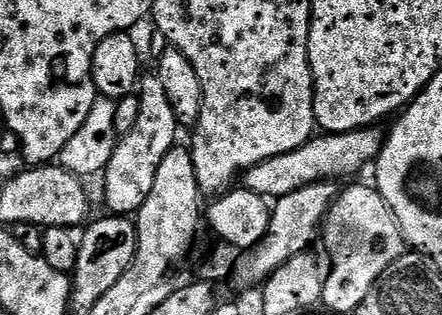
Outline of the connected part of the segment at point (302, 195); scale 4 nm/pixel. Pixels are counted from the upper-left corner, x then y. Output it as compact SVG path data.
M321 181L297 190L294 194L278 197L270 213L268 234L255 247L244 249L236 260L230 283L241 290L256 289L269 280L271 274L295 255L308 251L318 237L331 204L337 199L339 188L334 181Z

